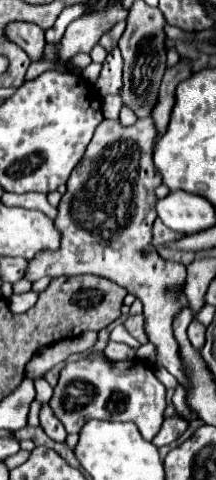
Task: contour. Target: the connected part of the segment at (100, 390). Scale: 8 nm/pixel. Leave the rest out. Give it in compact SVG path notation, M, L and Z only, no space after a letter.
M91 350L83 358L67 362L65 368L61 370L59 384L55 386L55 392L49 400L49 406L53 408L55 416L63 422L65 430L79 432L81 426L87 420L115 420L115 422L135 422L139 426L139 432L145 440L153 440L153 436L159 432L163 420L165 420L165 386L159 382L155 376L155 368L143 360L123 360L123 362L113 362L109 360L103 352Z

